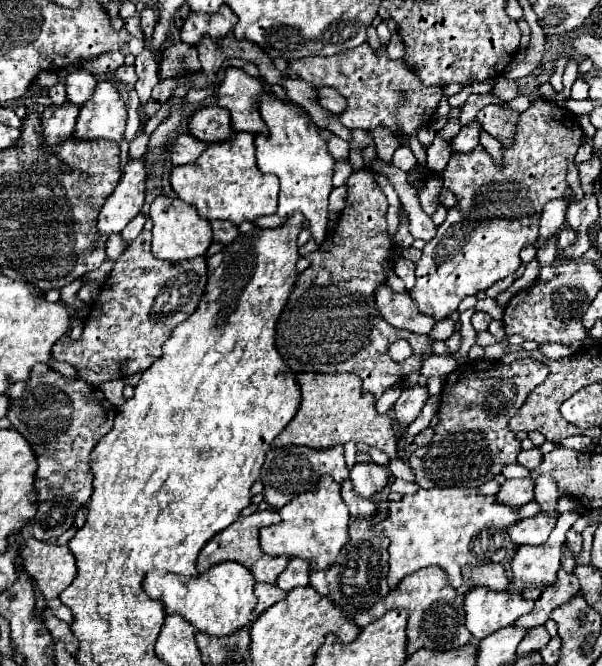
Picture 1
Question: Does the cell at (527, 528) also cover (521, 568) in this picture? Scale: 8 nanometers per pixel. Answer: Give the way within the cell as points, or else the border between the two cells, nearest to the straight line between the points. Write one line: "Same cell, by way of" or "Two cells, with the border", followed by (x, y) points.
Two cells, with the border (515, 547), (525, 544), (536, 546), (545, 543), (548, 540), (550, 533), (554, 530), (557, 521), (557, 515)

